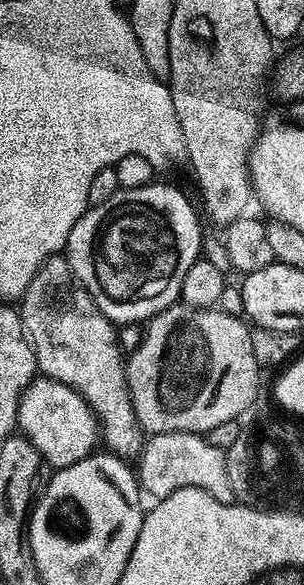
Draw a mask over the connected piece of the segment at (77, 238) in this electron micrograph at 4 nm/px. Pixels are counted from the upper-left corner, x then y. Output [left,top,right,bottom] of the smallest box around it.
[64,180,203,324]

